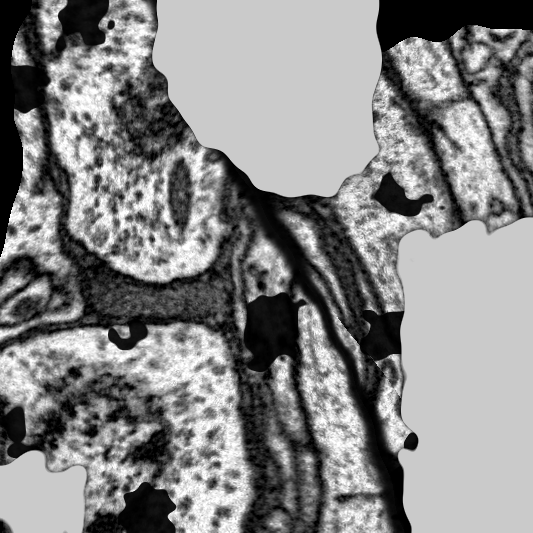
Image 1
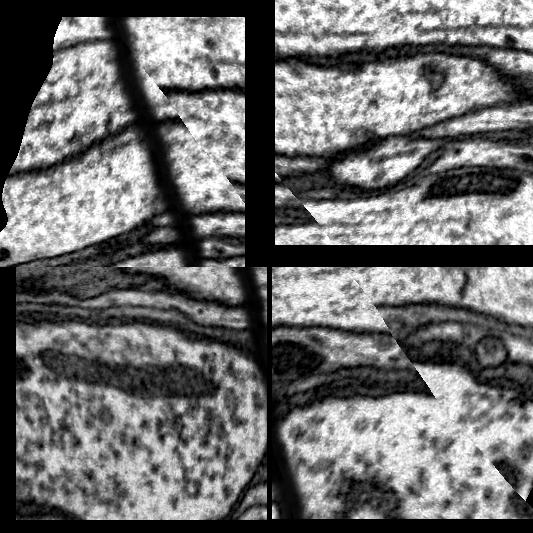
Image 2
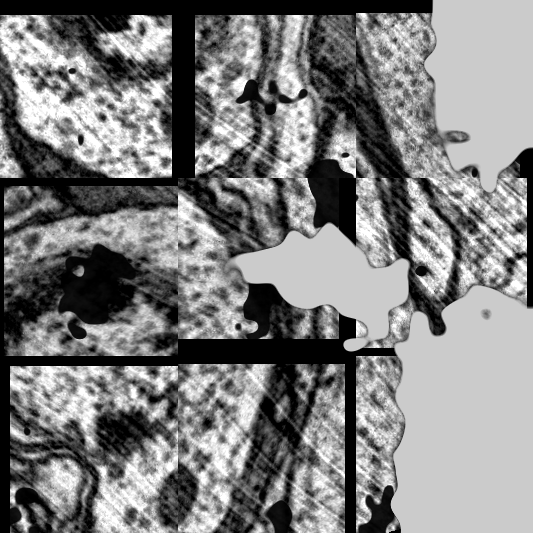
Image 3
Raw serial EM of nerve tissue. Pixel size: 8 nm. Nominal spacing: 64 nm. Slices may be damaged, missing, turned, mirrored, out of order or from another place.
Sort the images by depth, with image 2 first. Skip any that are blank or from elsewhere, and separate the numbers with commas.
2, 1, 3

